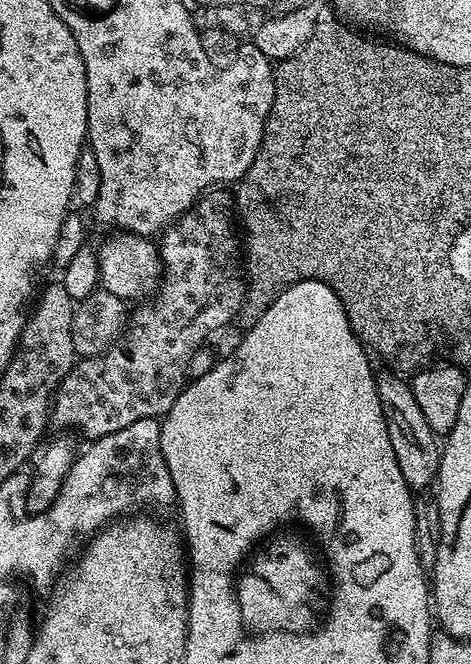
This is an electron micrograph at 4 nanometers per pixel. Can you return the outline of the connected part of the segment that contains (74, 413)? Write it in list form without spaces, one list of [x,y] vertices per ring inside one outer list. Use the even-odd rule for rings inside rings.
[[[212,190],[201,196],[195,206],[200,216],[185,214],[163,233],[162,266],[166,275],[162,288],[164,296],[157,295],[141,303],[137,307],[141,308],[133,316],[131,313],[126,339],[123,341],[124,352],[109,350],[102,356],[81,359],[61,382],[52,398],[50,424],[53,429],[73,428],[85,436],[85,441],[91,442],[106,434],[114,434],[114,430],[122,430],[122,426],[130,426],[130,422],[164,417],[186,387],[184,375],[188,372],[188,363],[199,350],[204,336],[226,327],[231,320],[233,323],[239,317],[240,307],[246,299],[246,276],[242,271],[242,244],[236,241],[238,228],[234,223],[234,200],[229,193],[227,196],[224,192],[227,191]]]

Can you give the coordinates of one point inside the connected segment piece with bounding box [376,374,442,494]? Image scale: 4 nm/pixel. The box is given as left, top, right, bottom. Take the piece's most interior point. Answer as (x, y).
(416, 450)

